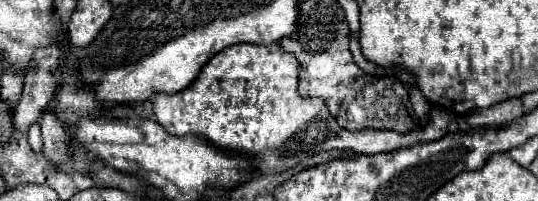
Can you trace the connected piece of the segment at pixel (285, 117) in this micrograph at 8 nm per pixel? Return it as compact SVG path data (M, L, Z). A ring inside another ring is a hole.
M235 44L215 54L187 90L177 94L155 94L155 120L169 134L201 134L217 148L243 152L257 158L261 164L261 174L287 172L305 158L325 150L337 148L373 156L433 142L447 134L449 118L443 116L441 108L431 108L431 122L407 134L389 130L347 132L329 114L325 100L303 98L297 94L297 78L297 58L285 52L279 44Z

